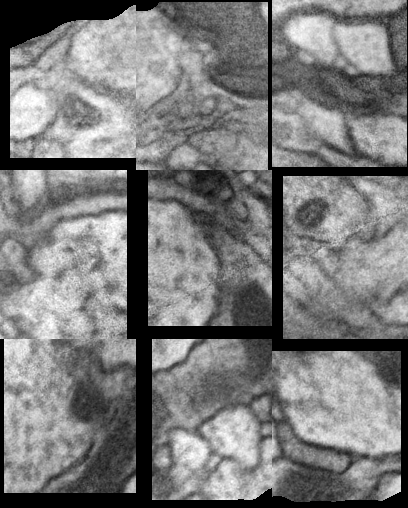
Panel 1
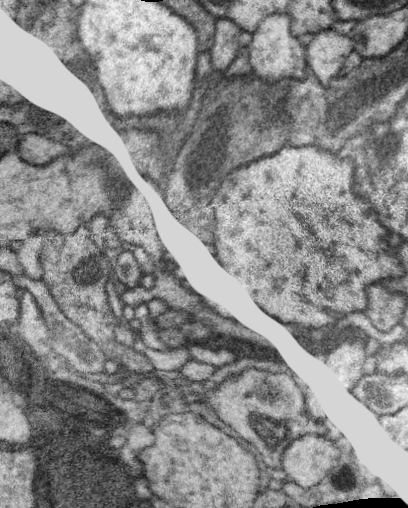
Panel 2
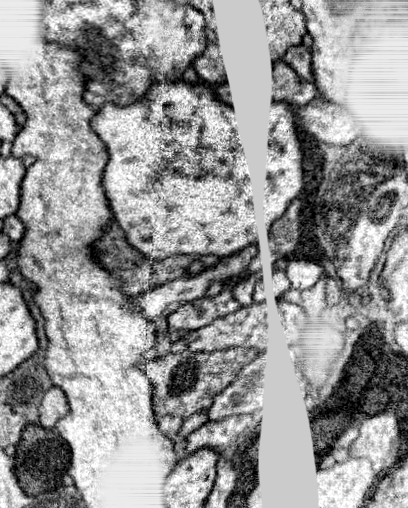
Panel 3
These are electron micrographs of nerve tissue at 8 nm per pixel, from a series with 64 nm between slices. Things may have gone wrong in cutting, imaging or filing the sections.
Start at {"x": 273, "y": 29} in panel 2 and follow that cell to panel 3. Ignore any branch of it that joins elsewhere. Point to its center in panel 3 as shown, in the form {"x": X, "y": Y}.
{"x": 1, "y": 198}

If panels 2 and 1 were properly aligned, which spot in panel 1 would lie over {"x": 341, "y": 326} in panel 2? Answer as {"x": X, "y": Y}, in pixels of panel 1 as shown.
{"x": 48, "y": 228}

